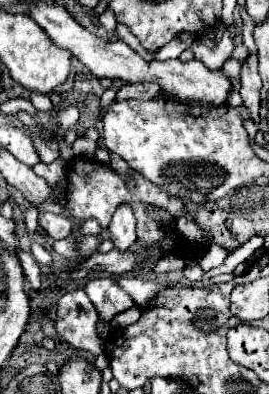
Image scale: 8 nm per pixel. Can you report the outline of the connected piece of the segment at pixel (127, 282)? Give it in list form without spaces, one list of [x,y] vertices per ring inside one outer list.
[[[120,275],[114,281],[134,299],[134,303],[138,307],[144,307],[160,287],[166,287],[166,285],[160,285],[156,281],[144,281],[140,277],[128,277],[128,275]]]

